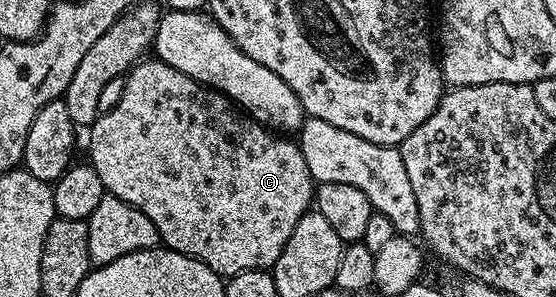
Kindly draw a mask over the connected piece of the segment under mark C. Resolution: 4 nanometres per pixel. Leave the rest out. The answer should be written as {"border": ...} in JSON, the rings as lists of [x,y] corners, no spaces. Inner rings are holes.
{"border":[[[142,60],[129,71],[124,79],[125,87],[123,96],[119,96],[119,104],[115,104],[113,110],[98,113],[92,126],[88,127],[89,134],[89,158],[88,165],[99,172],[99,180],[103,180],[106,191],[114,194],[119,200],[139,208],[151,224],[159,232],[161,242],[168,249],[186,254],[192,258],[197,258],[207,268],[222,276],[232,276],[244,270],[269,270],[279,260],[279,252],[291,240],[291,232],[295,232],[295,224],[305,214],[310,213],[315,202],[315,183],[311,172],[307,168],[307,160],[303,160],[303,152],[296,141],[288,142],[288,137],[278,136],[270,132],[259,122],[254,122],[252,118],[246,116],[233,101],[218,90],[201,85],[191,76],[171,68],[167,63],[160,60]]]}

